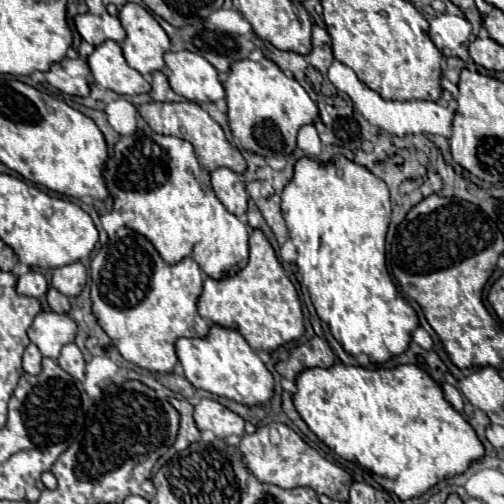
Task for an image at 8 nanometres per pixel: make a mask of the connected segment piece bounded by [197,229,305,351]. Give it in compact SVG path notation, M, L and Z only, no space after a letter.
M261 229L249 235L249 263L241 271L223 279L205 277L197 309L203 319L237 329L255 351L273 351L305 333L299 295Z

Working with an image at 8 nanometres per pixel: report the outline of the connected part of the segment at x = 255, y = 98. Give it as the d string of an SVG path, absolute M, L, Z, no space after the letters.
M265 57L257 63L249 59L231 63L231 71L225 81L225 95L233 137L239 139L245 149L263 157L289 157L295 149L299 127L313 123L319 115L317 105L307 95L307 91L293 77L287 77L271 59Z

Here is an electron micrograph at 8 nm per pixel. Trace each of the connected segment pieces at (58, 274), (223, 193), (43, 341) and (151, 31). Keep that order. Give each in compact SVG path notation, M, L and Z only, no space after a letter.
M81 261L69 263L67 267L53 269L51 285L67 297L77 297L85 287L85 283L87 283L87 269Z
M219 167L211 171L211 185L213 185L215 195L227 207L227 211L231 211L237 217L241 217L247 211L249 195L245 191L243 179L235 171L227 167Z
M41 311L33 325L29 327L29 339L39 347L45 357L57 359L59 351L65 343L75 339L77 327L69 315L55 313L55 311Z
M125 3L119 9L119 21L127 33L121 43L125 61L141 75L161 71L165 67L163 53L171 43L155 17L137 3Z

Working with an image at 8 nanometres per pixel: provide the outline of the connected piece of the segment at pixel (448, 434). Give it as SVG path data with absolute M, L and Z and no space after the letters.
M335 363L327 369L303 369L297 375L295 385L297 391L293 393L293 405L307 427L337 455L347 461L357 461L359 465L379 475L383 479L383 487L387 491L393 491L401 501L423 495L429 487L445 477L463 473L471 461L477 461L483 455L483 445L477 439L473 427L449 405L447 399L443 399L441 385L417 365L365 369Z

